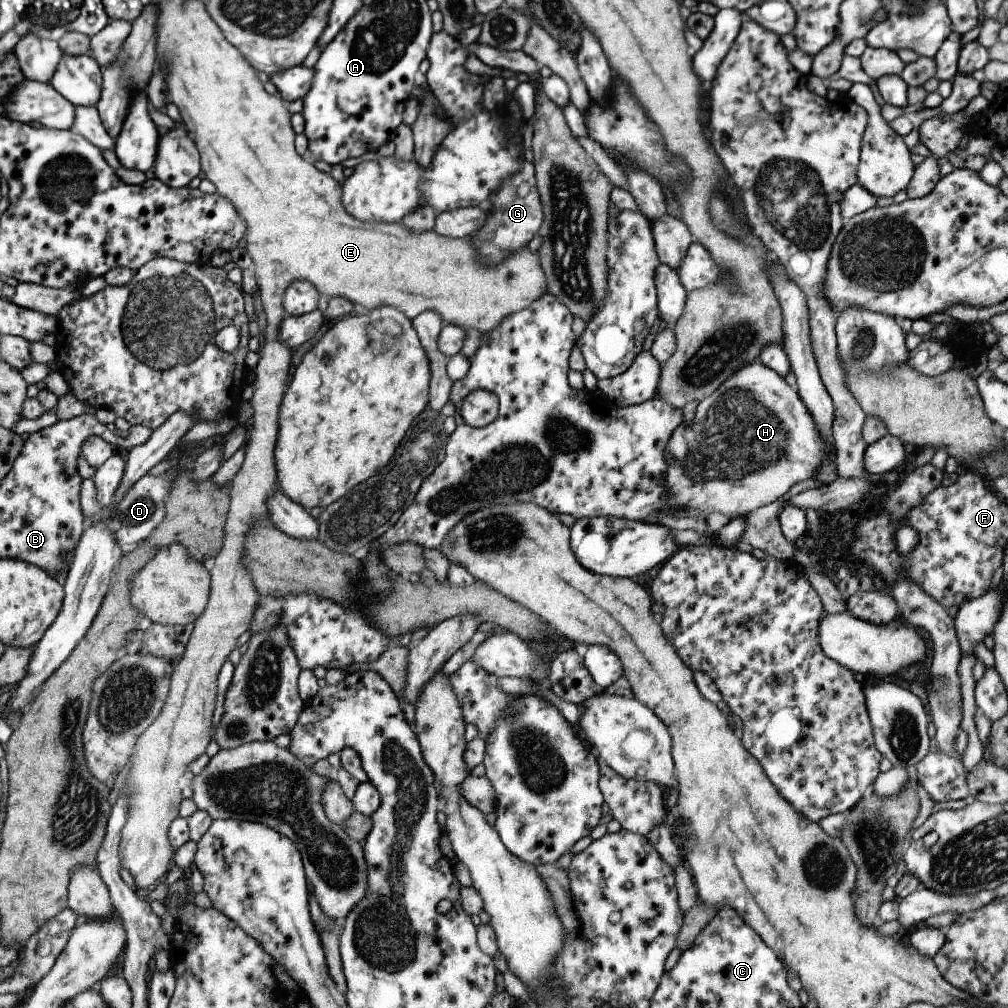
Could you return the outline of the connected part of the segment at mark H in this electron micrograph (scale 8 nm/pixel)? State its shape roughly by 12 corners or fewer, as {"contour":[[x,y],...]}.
{"contour":[[757,359],[665,444],[679,517],[743,516],[833,456]]}

